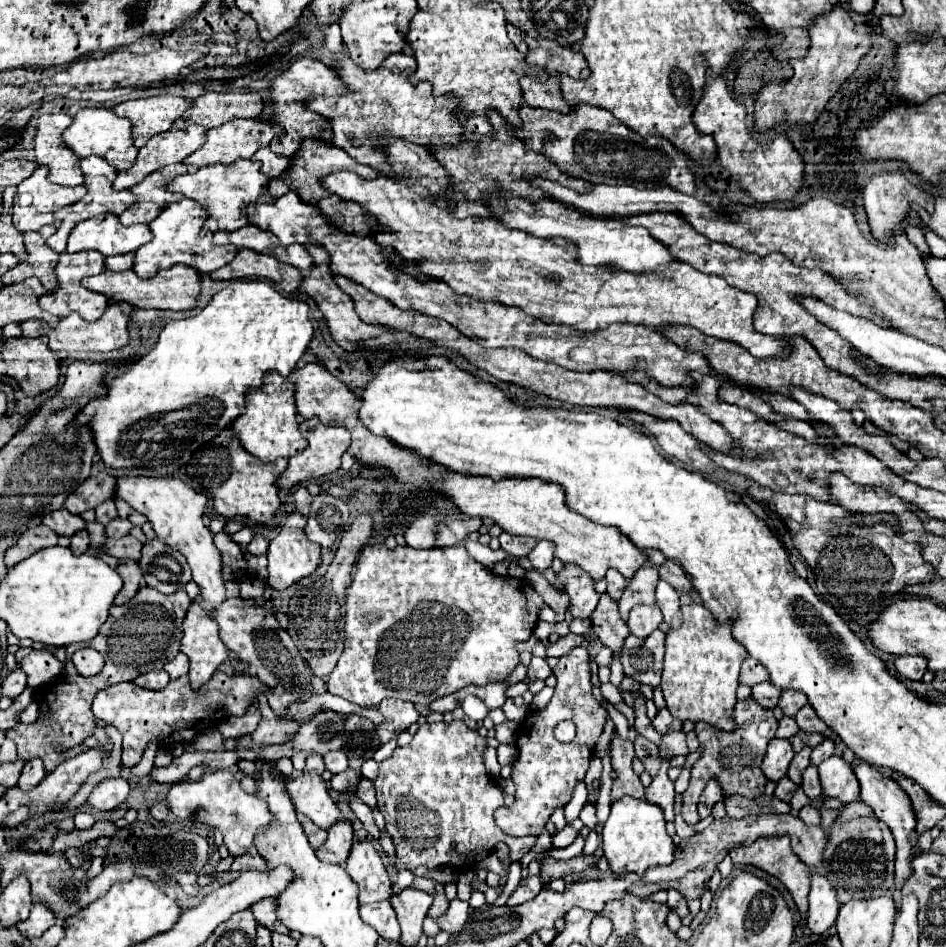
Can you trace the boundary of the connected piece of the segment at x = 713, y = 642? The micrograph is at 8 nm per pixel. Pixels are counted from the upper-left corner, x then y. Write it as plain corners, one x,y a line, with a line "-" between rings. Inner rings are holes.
703,604
683,606
683,624
667,634
661,688
669,712
679,720
703,720
719,730
733,730
733,706
737,702
739,666
747,650
733,640
733,618
717,622

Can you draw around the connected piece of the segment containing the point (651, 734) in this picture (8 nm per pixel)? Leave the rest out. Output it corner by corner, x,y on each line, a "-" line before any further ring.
642,696
634,697
634,727
639,734
647,736
653,744
657,744
657,748
661,748
661,734
653,728
652,720
646,713
646,699

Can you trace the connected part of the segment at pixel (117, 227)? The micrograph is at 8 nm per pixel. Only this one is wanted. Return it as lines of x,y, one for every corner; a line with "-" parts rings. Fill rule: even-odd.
103,212
103,216
93,216
91,220
83,220
69,234
67,252
79,250
99,250
103,256
127,254
135,248
141,248
151,240
151,230
145,224
123,226
117,216

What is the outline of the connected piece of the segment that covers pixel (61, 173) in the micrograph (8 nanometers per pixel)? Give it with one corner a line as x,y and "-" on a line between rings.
41,114
37,118
35,144
35,162
49,166
49,180
55,184
77,186
83,184
83,172
79,168
79,158
71,156
69,148
63,144
61,134
71,124
67,114

